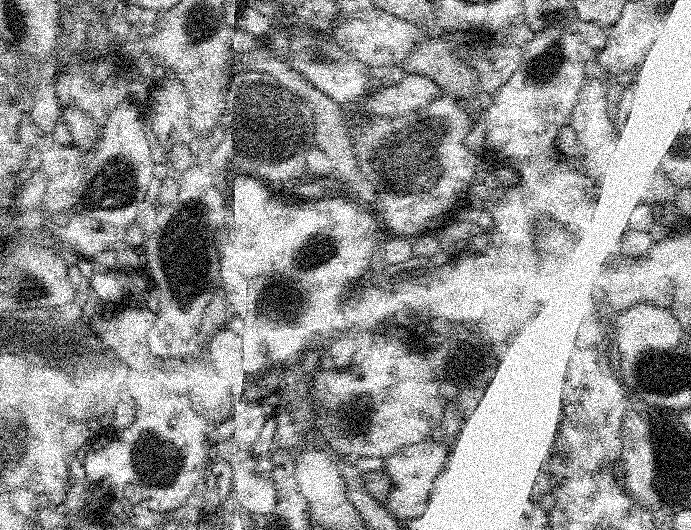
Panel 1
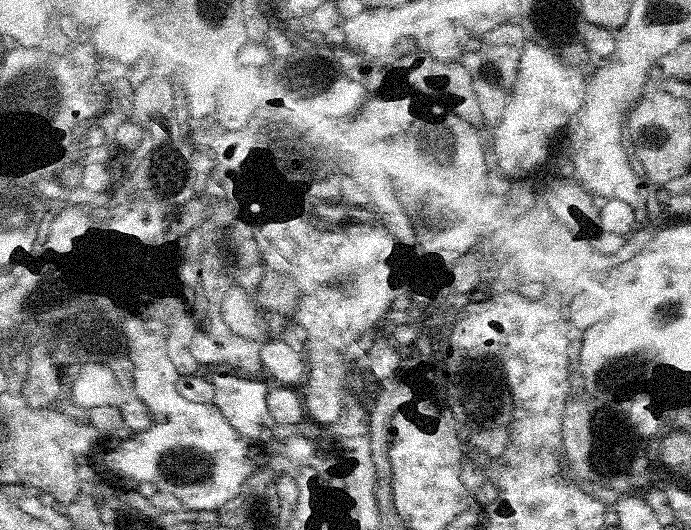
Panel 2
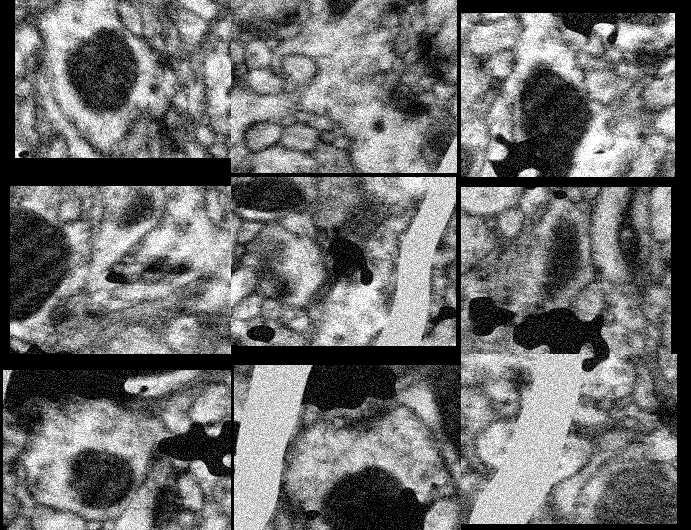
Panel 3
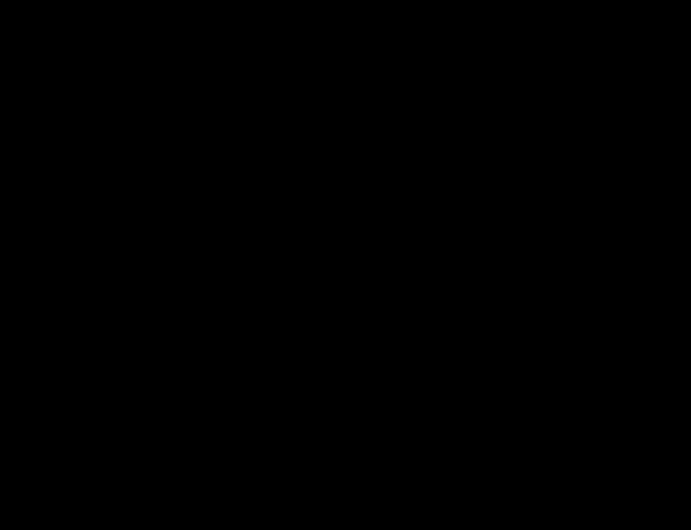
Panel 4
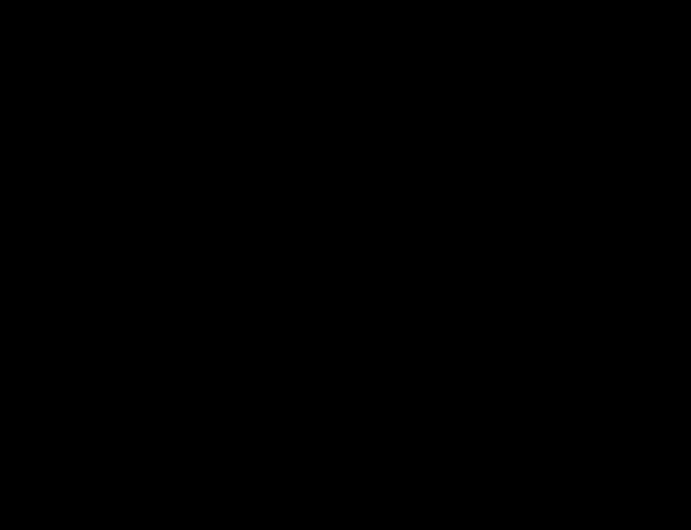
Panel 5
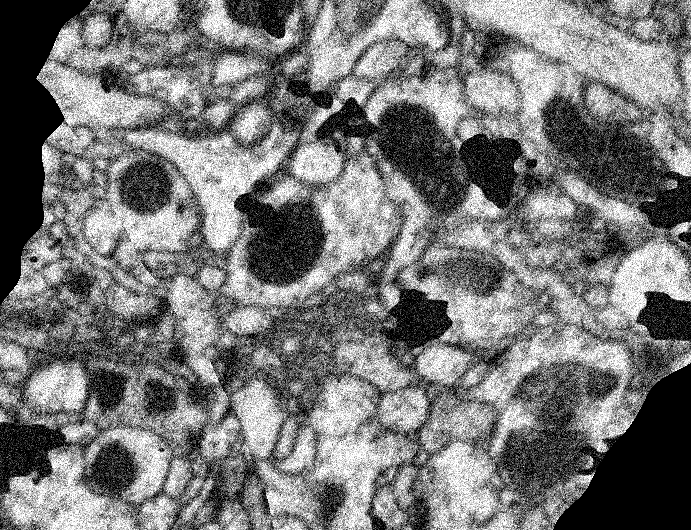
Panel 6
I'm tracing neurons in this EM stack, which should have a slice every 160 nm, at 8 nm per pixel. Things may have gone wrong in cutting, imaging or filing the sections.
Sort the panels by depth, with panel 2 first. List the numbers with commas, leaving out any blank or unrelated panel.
2, 1, 3, 6

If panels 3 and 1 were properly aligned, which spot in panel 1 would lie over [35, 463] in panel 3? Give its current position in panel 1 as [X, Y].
[428, 396]

